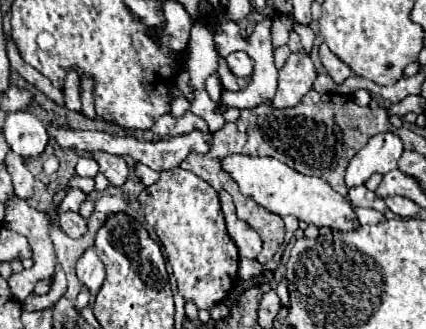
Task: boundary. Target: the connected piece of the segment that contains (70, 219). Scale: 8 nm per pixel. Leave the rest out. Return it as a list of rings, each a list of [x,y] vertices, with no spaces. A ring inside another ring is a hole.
[[[73,211],[59,213],[57,223],[69,237],[81,237],[85,233],[85,221],[79,213],[73,213]]]

